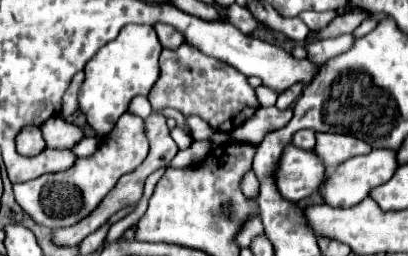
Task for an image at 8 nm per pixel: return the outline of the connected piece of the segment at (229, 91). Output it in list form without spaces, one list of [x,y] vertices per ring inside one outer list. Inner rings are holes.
[[[186,43],[174,51],[164,49],[160,55],[160,69],[162,75],[154,83],[154,89],[150,89],[148,93],[152,111],[172,107],[180,111],[184,117],[188,115],[202,117],[214,131],[230,133],[236,127],[240,127],[246,119],[250,119],[260,107],[254,89],[248,85],[242,73],[238,73],[234,67],[222,61],[216,61],[214,57],[200,53],[198,49]]]

